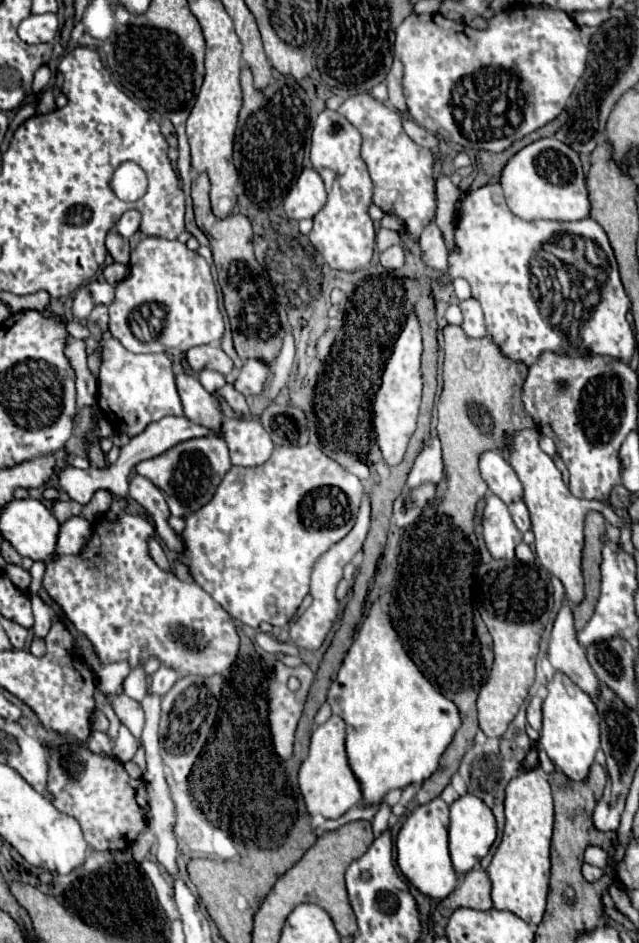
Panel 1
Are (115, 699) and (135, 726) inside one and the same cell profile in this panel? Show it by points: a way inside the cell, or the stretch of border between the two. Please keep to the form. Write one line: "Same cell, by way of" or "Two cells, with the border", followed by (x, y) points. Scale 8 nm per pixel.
Same cell, by way of (129, 713)

